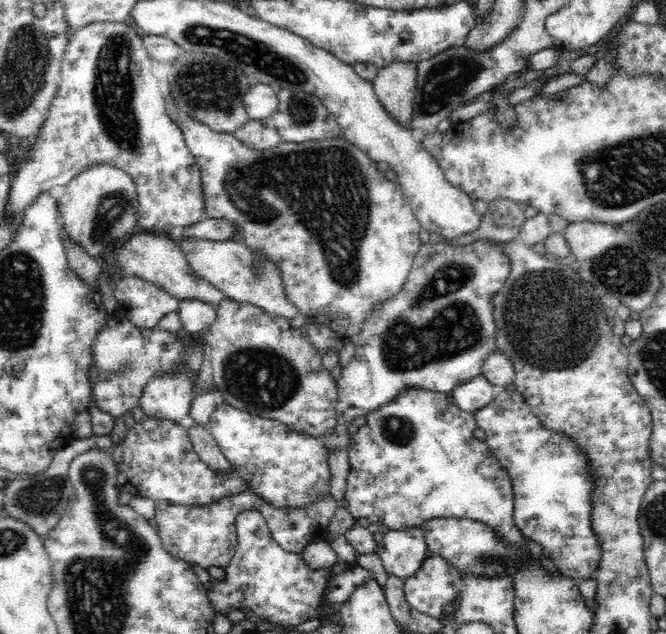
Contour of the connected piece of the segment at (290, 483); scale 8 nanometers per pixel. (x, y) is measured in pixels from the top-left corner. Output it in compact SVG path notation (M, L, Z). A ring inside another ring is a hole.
M219 404L211 414L210 431L232 469L242 473L249 491L276 507L303 507L330 492L330 468L324 438L287 427L278 420Z

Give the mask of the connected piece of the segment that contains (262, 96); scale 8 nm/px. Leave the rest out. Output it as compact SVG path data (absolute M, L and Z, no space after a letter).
M260 82L252 83L243 94L242 102L246 106L249 120L264 120L278 111L276 91L269 85Z

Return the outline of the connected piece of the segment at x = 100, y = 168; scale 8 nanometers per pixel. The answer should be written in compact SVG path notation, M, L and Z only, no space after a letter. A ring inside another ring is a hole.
M98 163L90 165L88 168L74 175L65 185L64 194L58 199L59 214L62 215L62 224L66 227L68 237L76 245L84 249L95 259L101 261L102 252L108 250L110 243L118 237L125 237L132 234L137 226L138 195L134 179L122 169L110 163Z

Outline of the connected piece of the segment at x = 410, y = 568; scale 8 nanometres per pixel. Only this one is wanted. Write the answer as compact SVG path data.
M421 527L386 532L378 542L377 550L386 573L402 579L418 570L427 552L427 542Z

